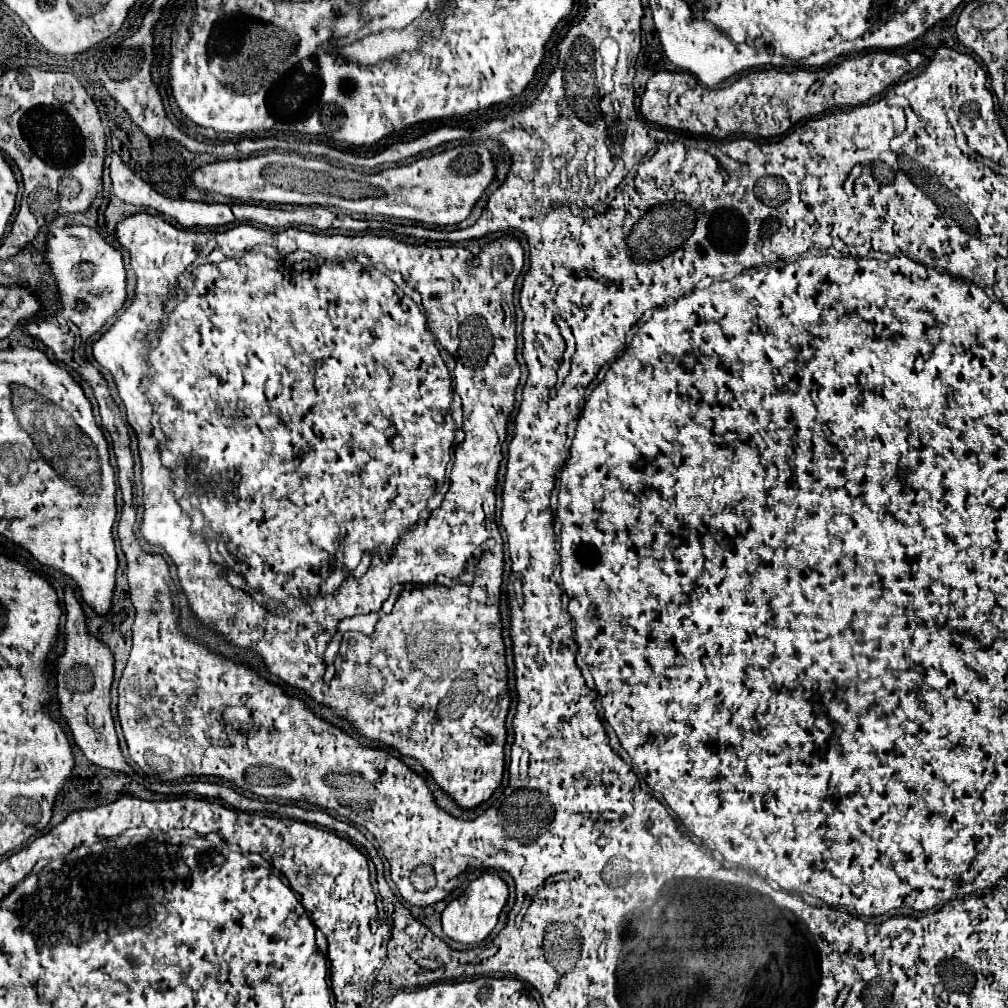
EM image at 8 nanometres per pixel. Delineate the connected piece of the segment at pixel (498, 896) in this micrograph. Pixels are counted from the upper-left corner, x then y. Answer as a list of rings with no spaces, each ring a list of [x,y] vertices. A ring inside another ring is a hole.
[[[483,873],[481,877],[477,877],[475,881],[469,883],[469,887],[463,891],[463,895],[453,899],[445,907],[445,911],[441,915],[445,935],[449,939],[457,941],[457,943],[463,943],[463,945],[481,943],[493,931],[493,927],[497,925],[499,913],[501,913],[507,897],[509,897],[509,889],[503,883],[503,879],[499,875],[495,875],[495,873]]]

